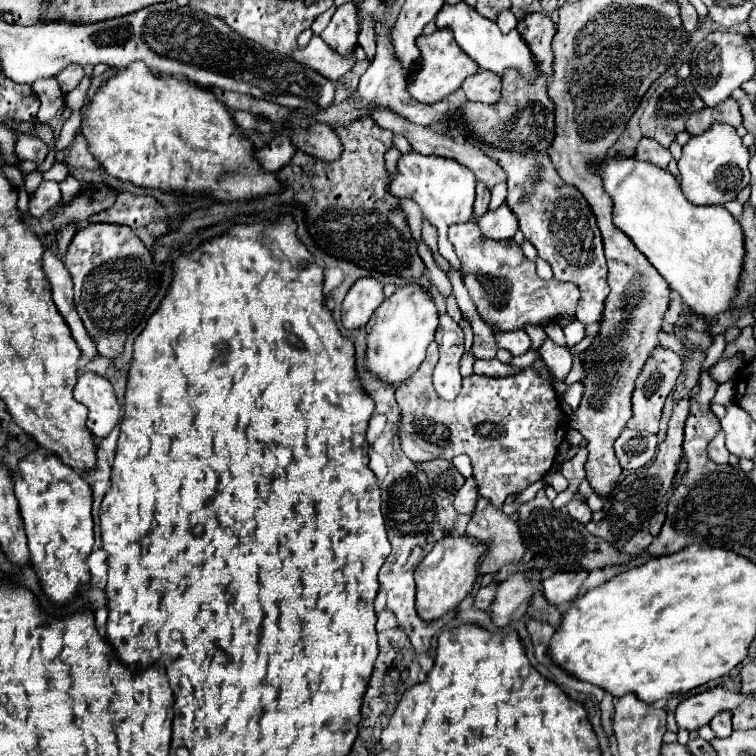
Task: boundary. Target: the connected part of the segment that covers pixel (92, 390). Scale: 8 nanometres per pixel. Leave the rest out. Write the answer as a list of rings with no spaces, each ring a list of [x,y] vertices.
[[[83,372],[75,384],[75,400],[87,406],[87,428],[93,436],[107,436],[117,426],[121,406],[107,378],[93,372]]]

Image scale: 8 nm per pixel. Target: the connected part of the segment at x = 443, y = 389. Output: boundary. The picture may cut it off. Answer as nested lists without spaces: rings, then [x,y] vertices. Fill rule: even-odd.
[[[449,314],[439,316],[435,342],[439,344],[439,362],[433,372],[435,392],[443,400],[455,400],[461,392],[459,362],[463,356],[463,330]]]

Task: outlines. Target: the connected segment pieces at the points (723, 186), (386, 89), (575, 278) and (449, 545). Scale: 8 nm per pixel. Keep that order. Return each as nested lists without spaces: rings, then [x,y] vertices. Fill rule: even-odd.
[[[713,124],[705,134],[693,136],[683,146],[683,156],[679,158],[681,190],[689,202],[705,204],[727,204],[749,184],[749,152],[741,144],[739,134],[727,124]]]
[[[379,22],[375,24],[375,32],[379,34],[377,36],[377,54],[375,54],[371,66],[369,66],[369,70],[361,76],[361,82],[359,82],[355,94],[341,104],[331,104],[329,108],[313,114],[311,116],[313,122],[327,124],[331,128],[339,128],[339,126],[351,124],[355,120],[369,118],[371,112],[377,110],[377,108],[385,108],[385,110],[391,110],[391,112],[403,116],[405,120],[409,120],[413,124],[431,126],[431,128],[439,126],[439,124],[445,124],[447,118],[449,118],[449,102],[441,100],[441,102],[429,106],[429,104],[421,104],[421,102],[413,100],[413,96],[407,90],[407,76],[405,76],[401,64],[397,64],[397,60],[393,60],[393,52],[389,52],[389,34],[385,32],[385,28]]]
[[[481,146],[481,150],[497,160],[507,172],[507,206],[519,218],[519,230],[525,240],[537,248],[539,258],[551,264],[557,280],[575,282],[579,286],[581,306],[577,306],[577,320],[583,324],[599,322],[603,318],[603,304],[609,294],[607,264],[603,254],[603,238],[587,200],[573,186],[561,186],[563,180],[553,168],[547,152],[517,156],[513,152],[491,150],[485,146]]]
[[[447,534],[415,568],[417,582],[417,612],[423,620],[435,620],[449,610],[455,610],[459,602],[473,590],[479,576],[479,564],[485,558],[485,544],[473,540],[473,536]]]

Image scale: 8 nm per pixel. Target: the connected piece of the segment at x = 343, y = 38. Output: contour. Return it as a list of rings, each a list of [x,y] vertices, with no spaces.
[[[345,2],[343,6],[337,8],[329,26],[323,30],[321,38],[329,46],[333,46],[333,50],[337,50],[339,54],[349,54],[357,44],[359,30],[361,26],[359,26],[357,2]]]

